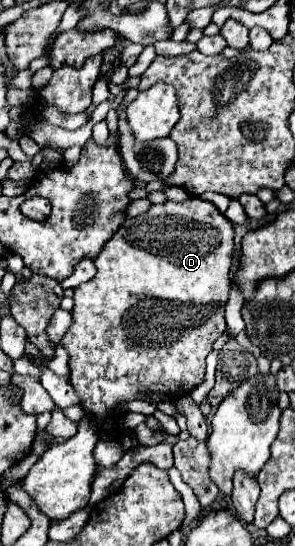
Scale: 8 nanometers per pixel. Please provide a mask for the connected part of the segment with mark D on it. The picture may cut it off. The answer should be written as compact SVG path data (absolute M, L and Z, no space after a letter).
M190 196L184 202L162 202L162 204L152 204L150 210L146 214L140 214L136 218L126 218L126 222L118 228L118 234L114 234L110 238L110 242L106 242L106 246L102 248L102 252L98 254L98 258L94 260L96 264L96 276L84 284L80 284L76 288L76 304L74 304L74 320L72 326L68 328L68 332L62 338L62 346L68 350L70 354L70 384L74 386L74 390L80 396L80 406L84 408L84 412L94 418L94 424L100 428L100 432L108 432L112 434L114 442L120 442L122 436L126 434L126 430L122 428L122 416L124 412L120 410L122 402L130 402L130 400L148 400L148 402L156 402L154 398L158 398L160 402L178 402L182 396L190 394L198 384L204 382L204 370L206 370L206 356L212 350L212 344L222 336L222 332L226 330L226 322L224 322L224 308L228 302L228 294L232 288L232 260L234 260L234 226L232 222L208 200L202 200L198 196Z

